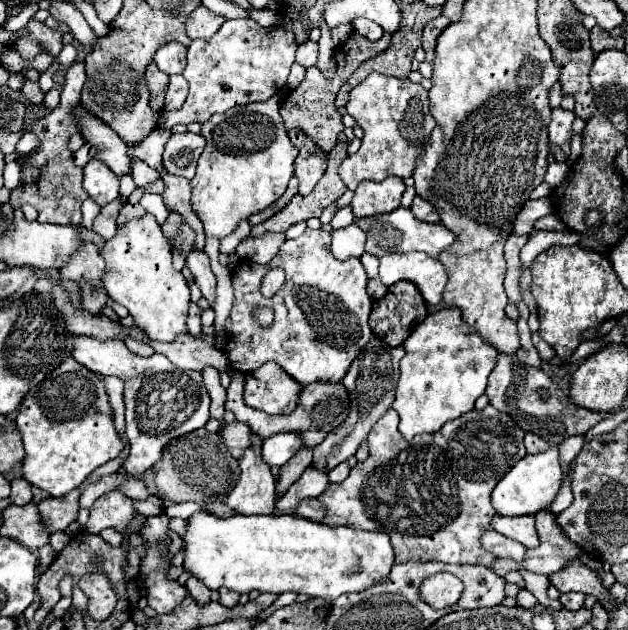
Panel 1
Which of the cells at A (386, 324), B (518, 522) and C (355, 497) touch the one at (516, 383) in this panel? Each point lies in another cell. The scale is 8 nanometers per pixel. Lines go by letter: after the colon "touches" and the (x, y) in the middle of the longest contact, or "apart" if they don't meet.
A: apart
B: apart
C: touches (509, 416)

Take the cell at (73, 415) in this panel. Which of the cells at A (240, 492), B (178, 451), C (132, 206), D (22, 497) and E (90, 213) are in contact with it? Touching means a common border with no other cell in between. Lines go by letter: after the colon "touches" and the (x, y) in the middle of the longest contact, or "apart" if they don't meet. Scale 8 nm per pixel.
A: apart
B: apart
C: apart
D: touches (26, 480)
E: apart

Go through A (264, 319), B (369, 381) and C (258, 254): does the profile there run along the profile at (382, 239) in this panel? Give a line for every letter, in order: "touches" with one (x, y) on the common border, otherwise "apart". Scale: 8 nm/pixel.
A: apart
B: apart
C: apart

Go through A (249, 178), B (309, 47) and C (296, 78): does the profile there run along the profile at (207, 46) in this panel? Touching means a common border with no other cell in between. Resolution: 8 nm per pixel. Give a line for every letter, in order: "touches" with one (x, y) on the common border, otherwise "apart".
A: touches (240, 104)
B: touches (295, 53)
C: touches (288, 74)

